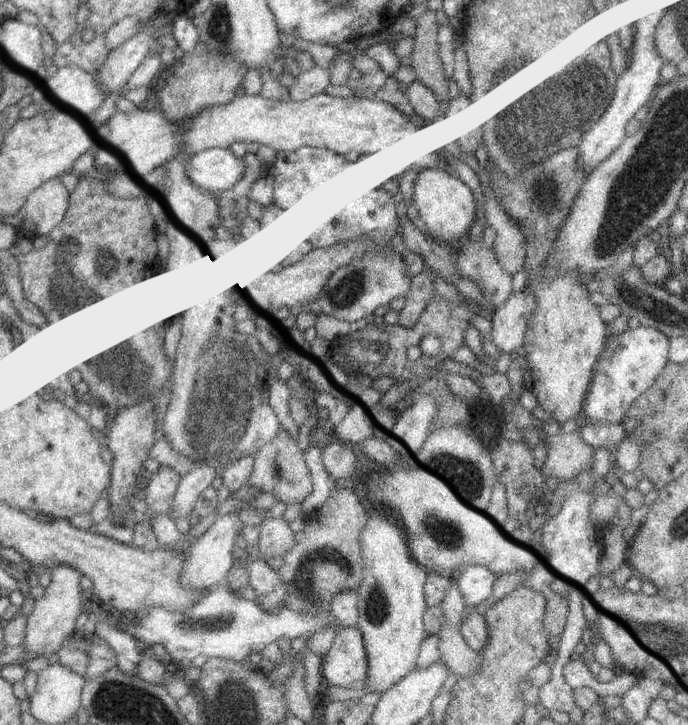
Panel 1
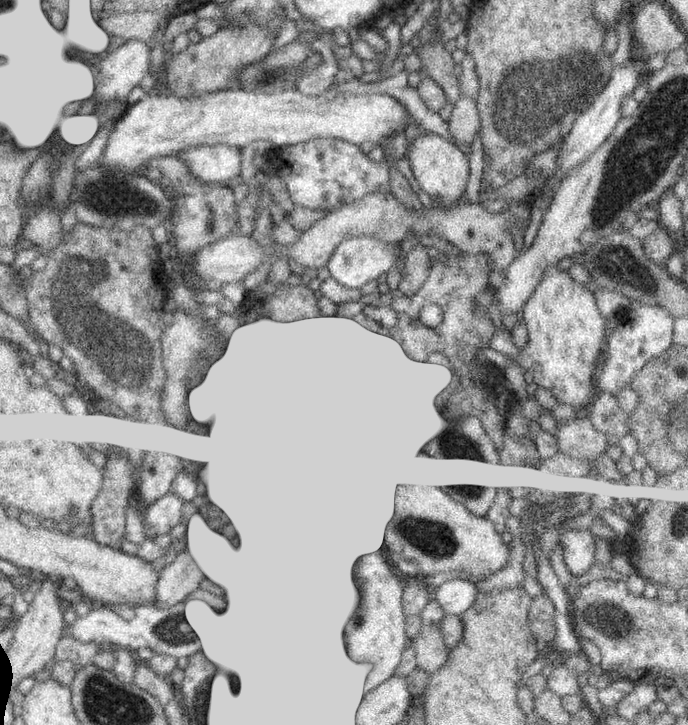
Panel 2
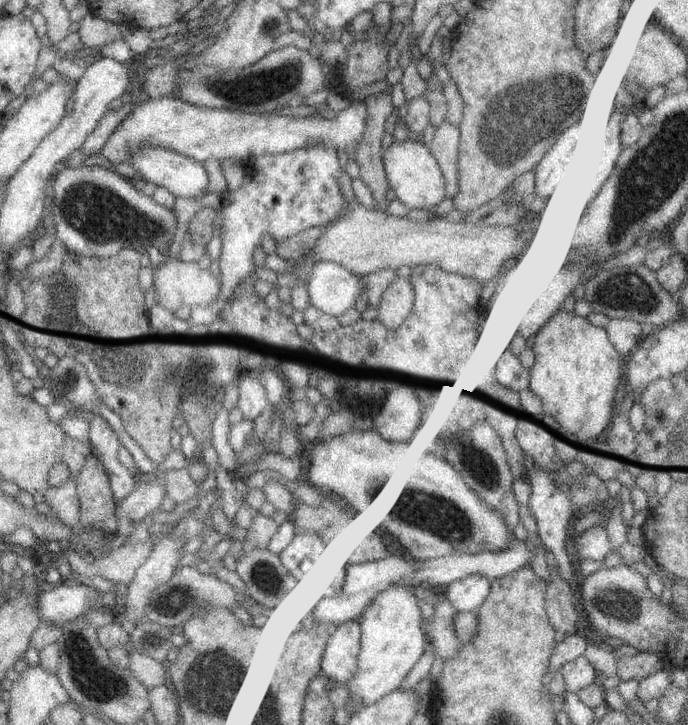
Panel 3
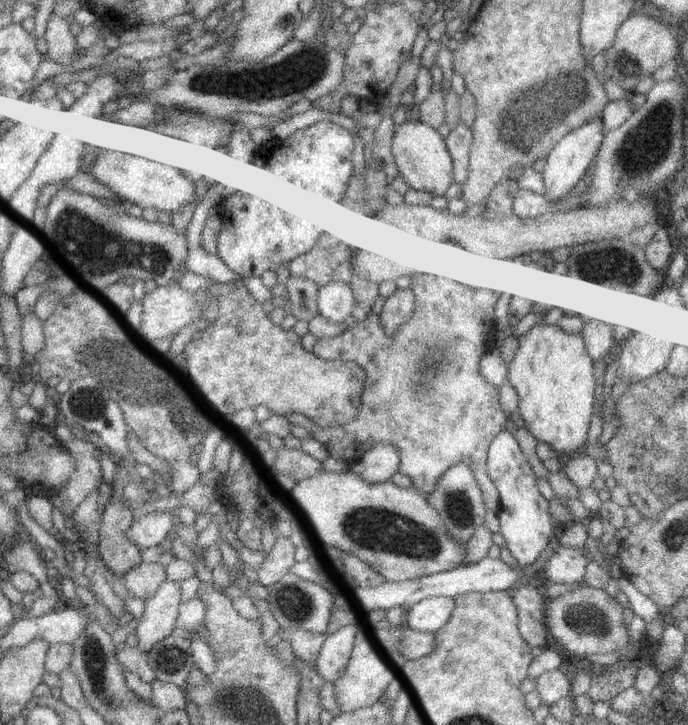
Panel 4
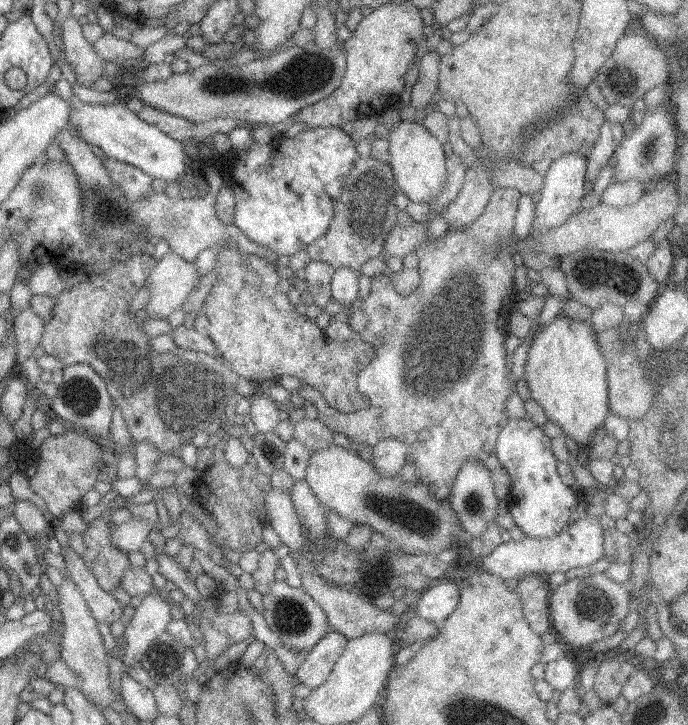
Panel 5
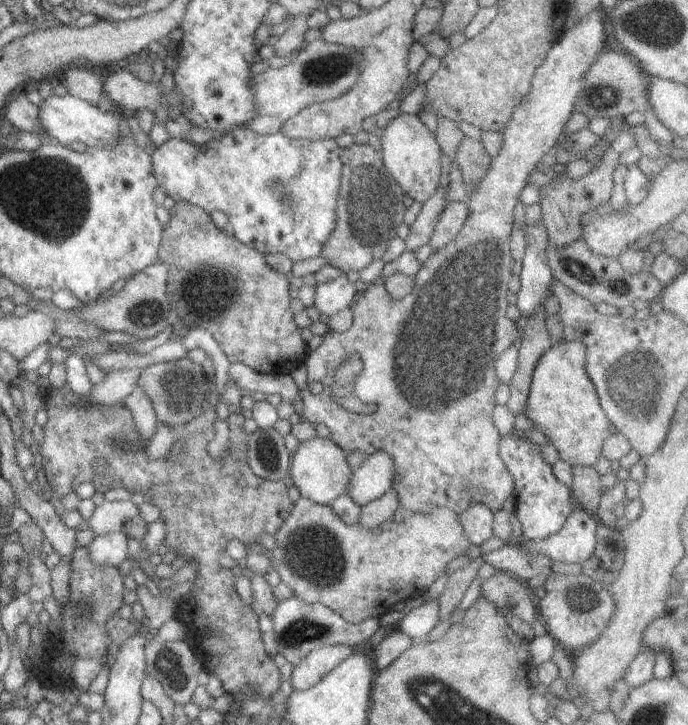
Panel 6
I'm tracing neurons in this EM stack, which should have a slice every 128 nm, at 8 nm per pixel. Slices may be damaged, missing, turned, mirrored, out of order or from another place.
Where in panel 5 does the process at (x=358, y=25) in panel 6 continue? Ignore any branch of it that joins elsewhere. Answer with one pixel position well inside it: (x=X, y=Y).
(x=382, y=46)

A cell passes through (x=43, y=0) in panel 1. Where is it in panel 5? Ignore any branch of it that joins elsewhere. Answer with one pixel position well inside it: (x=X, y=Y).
(x=88, y=68)

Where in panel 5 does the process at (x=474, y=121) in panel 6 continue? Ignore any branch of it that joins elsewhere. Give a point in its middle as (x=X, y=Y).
(x=512, y=74)

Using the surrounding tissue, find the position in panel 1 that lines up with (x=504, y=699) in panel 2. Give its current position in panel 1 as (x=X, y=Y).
(x=518, y=696)

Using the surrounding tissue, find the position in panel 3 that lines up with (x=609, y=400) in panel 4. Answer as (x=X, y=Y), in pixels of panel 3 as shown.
(x=636, y=392)

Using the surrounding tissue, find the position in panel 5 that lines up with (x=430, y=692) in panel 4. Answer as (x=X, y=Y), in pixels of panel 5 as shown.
(x=444, y=677)

